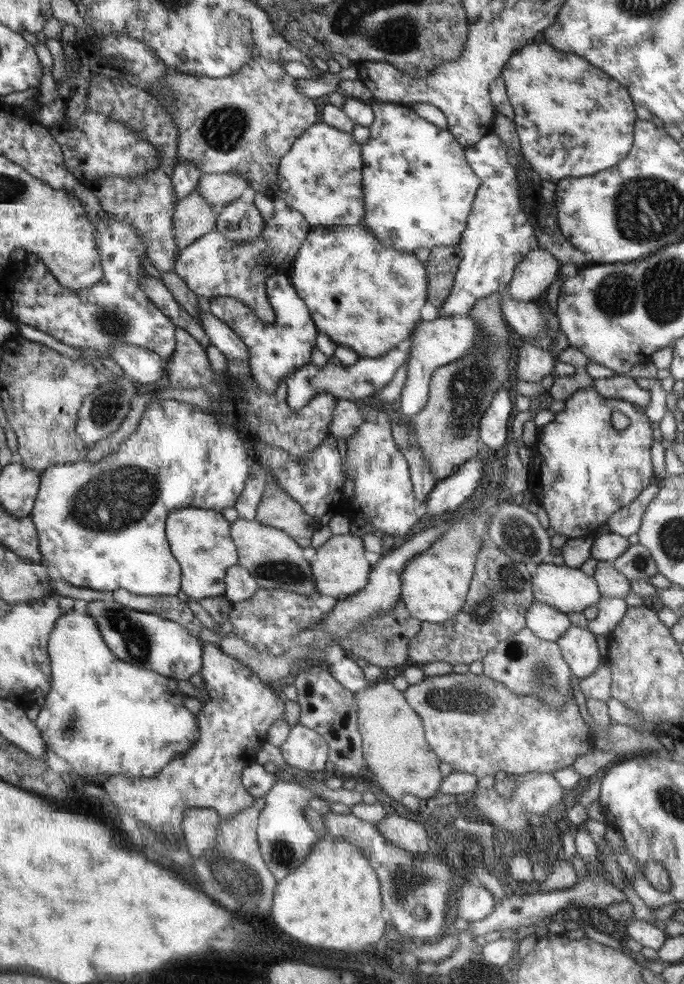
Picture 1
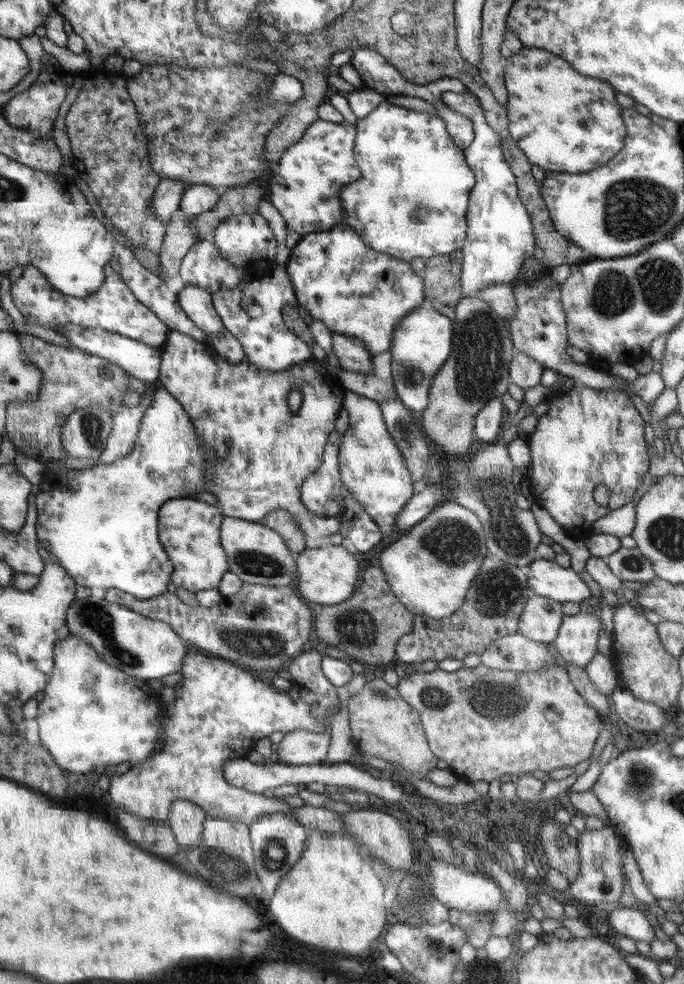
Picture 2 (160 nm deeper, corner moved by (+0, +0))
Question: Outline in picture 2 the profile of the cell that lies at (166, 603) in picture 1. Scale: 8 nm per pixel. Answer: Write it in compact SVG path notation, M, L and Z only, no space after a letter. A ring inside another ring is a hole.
M243 582L238 593L225 596L213 607L192 606L172 592L142 600L123 590L108 589L105 599L138 611L148 619L167 623L184 639L190 651L230 660L252 670L272 670L280 668L292 656L302 655L304 644L314 630L312 610L306 606L306 600L294 592L295 586L273 587Z

